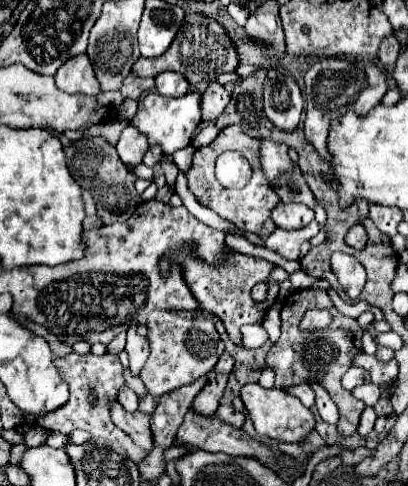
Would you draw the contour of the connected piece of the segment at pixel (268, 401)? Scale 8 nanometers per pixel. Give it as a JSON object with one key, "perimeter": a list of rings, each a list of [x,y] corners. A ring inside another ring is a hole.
{"perimeter":[[[246,383],[240,389],[240,399],[254,423],[254,429],[268,439],[274,441],[284,441],[284,443],[296,443],[300,439],[304,439],[304,435],[308,435],[314,429],[314,415],[308,407],[304,407],[300,403],[300,399],[296,399],[294,395],[286,393],[284,389],[264,389],[258,383]]]}

